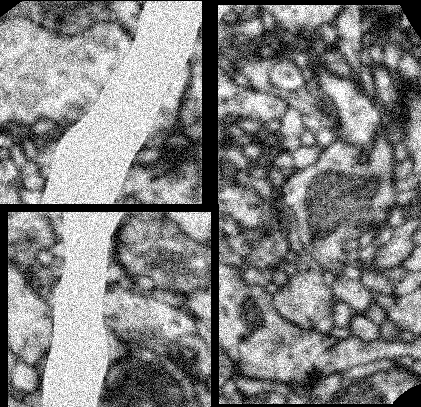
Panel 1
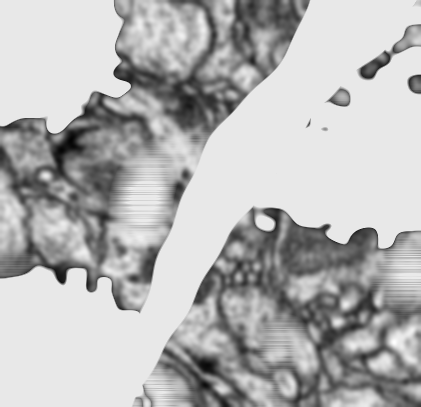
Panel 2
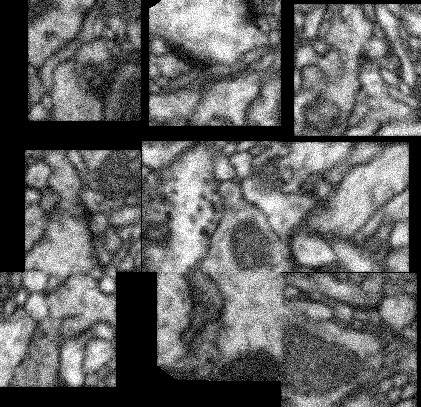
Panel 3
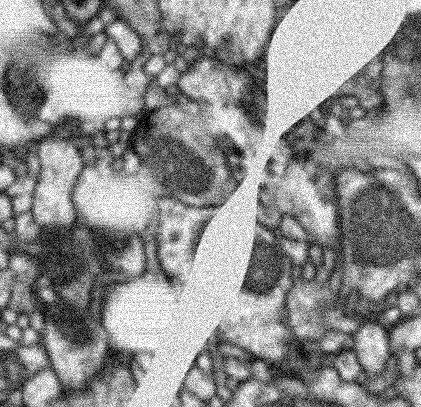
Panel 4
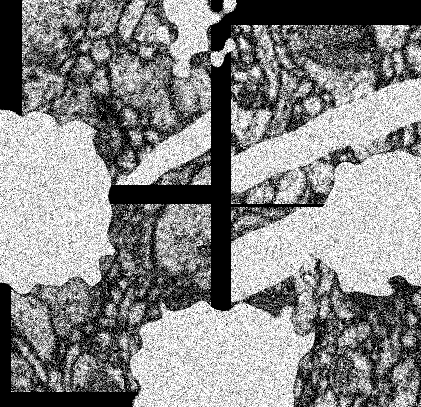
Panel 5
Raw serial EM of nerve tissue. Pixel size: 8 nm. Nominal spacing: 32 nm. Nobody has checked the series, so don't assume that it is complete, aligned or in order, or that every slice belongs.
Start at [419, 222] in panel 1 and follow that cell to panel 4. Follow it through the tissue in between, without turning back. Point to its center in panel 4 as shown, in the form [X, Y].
[412, 332]

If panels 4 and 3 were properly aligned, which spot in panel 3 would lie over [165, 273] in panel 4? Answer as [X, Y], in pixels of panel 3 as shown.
[83, 20]

